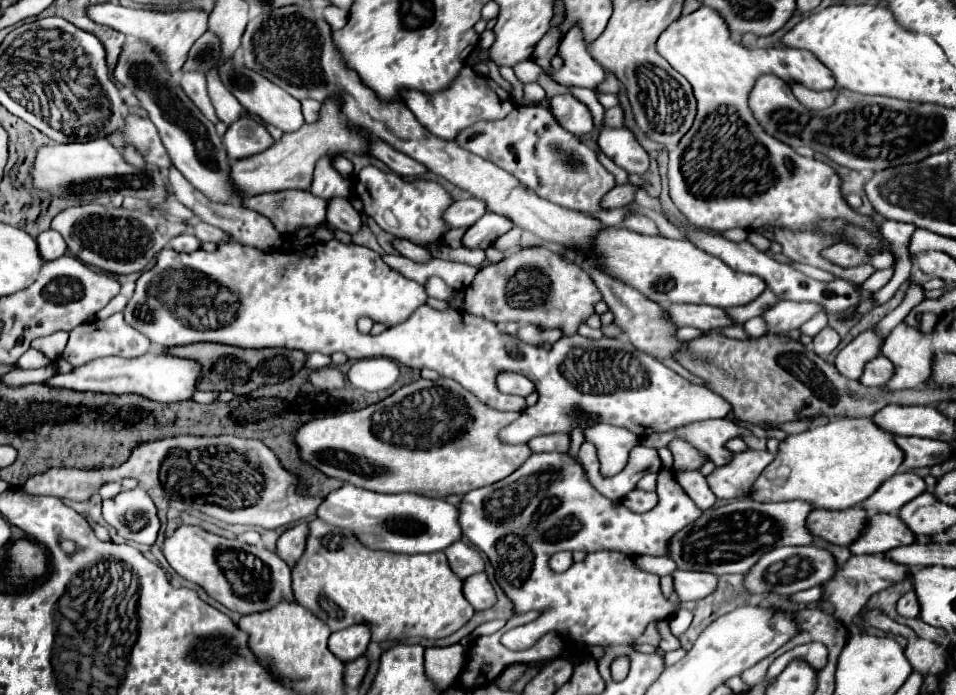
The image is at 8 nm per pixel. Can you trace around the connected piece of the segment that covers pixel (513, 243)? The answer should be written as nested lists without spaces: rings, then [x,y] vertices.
[[[513,228],[511,232],[499,236],[499,240],[495,240],[495,246],[509,256],[513,252],[513,248],[519,246],[519,242],[521,242],[521,228]]]

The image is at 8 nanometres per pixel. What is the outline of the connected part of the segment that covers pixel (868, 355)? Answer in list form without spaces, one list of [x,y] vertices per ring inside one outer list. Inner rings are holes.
[[[869,328],[869,330],[861,332],[851,344],[847,344],[839,352],[835,366],[839,368],[839,372],[843,372],[843,376],[861,378],[867,360],[873,360],[881,354],[883,342],[885,342],[885,338],[879,332],[875,332],[875,328]]]

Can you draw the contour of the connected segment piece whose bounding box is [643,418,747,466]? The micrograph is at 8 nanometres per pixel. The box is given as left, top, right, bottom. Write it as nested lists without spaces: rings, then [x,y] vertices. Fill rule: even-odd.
[[[727,418],[694,422],[665,433],[653,433],[643,442],[644,445],[660,449],[667,446],[674,438],[683,438],[693,446],[707,452],[715,466],[725,466],[731,462],[733,454],[725,448],[731,438],[745,436],[747,430],[737,426]]]

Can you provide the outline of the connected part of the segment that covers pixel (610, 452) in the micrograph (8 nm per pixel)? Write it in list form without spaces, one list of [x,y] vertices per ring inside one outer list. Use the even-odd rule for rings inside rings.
[[[597,424],[585,430],[585,440],[597,446],[601,472],[605,476],[613,476],[621,472],[627,464],[631,448],[639,444],[637,434],[629,432],[627,428],[619,428],[611,424]],[[603,466],[607,466],[607,470],[603,470]]]

